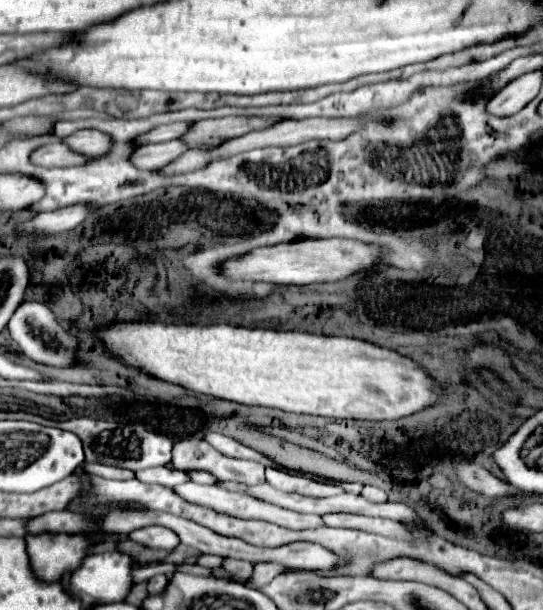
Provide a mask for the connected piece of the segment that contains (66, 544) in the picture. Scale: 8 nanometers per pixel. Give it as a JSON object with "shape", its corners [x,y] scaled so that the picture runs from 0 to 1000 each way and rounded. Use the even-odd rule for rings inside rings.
{"shape":[[[147,875],[48,879],[48,889],[59,931],[88,954],[107,951],[118,934],[144,931],[166,895]]]}

